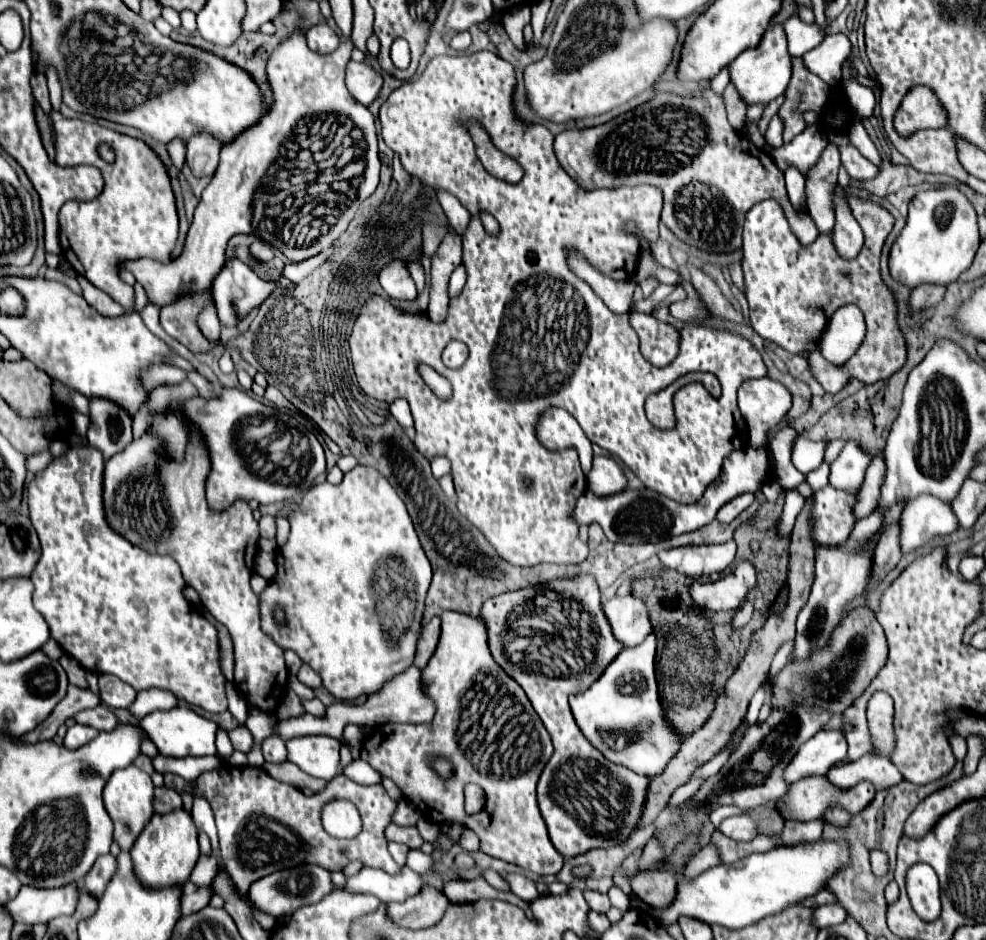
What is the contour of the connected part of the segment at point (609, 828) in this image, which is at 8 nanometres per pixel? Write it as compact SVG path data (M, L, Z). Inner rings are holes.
M579 573L545 585L531 585L519 591L495 595L487 599L481 609L481 617L485 617L489 629L489 649L495 661L523 687L553 739L555 753L541 773L537 801L551 843L563 857L575 857L591 849L609 849L625 843L637 829L649 787L649 777L607 761L603 753L585 739L567 703L571 693L589 689L589 685L603 675L607 665L623 649L621 641L617 641L611 631L599 597L595 577ZM543 587L549 591L539 591ZM521 613L527 613L527 617L531 617L529 613L537 613L539 629L537 625L533 627L531 623L519 621L519 617L525 617ZM543 635L555 639L555 651L551 647L551 663L547 655L543 655L543 651L549 651L549 641L545 639L543 647L539 643Z

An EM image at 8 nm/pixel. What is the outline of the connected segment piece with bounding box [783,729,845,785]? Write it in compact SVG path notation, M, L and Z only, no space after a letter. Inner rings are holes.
M841 729L831 733L817 733L807 743L799 745L795 757L783 771L783 779L787 785L791 785L805 777L821 777L843 757L845 737Z

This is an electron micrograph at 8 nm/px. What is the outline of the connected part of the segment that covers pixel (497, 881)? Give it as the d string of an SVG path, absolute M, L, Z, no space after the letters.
M483 869L483 877L485 877L485 881L487 881L491 887L495 887L495 889L503 889L503 891L509 891L507 885L503 883L503 879L501 879L495 871L491 871L491 869Z

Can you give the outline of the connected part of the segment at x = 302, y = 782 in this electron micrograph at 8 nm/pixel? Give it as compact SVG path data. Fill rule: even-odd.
M287 761L287 763L281 763L281 765L269 765L269 763L265 763L263 769L265 769L273 779L277 779L277 781L281 781L281 783L289 783L289 785L293 785L293 787L307 787L307 789L311 789L313 793L319 793L319 791L325 789L325 785L327 785L327 781L317 781L317 779L309 777L307 773L301 773L301 769L297 769L297 765L289 763L289 761Z

